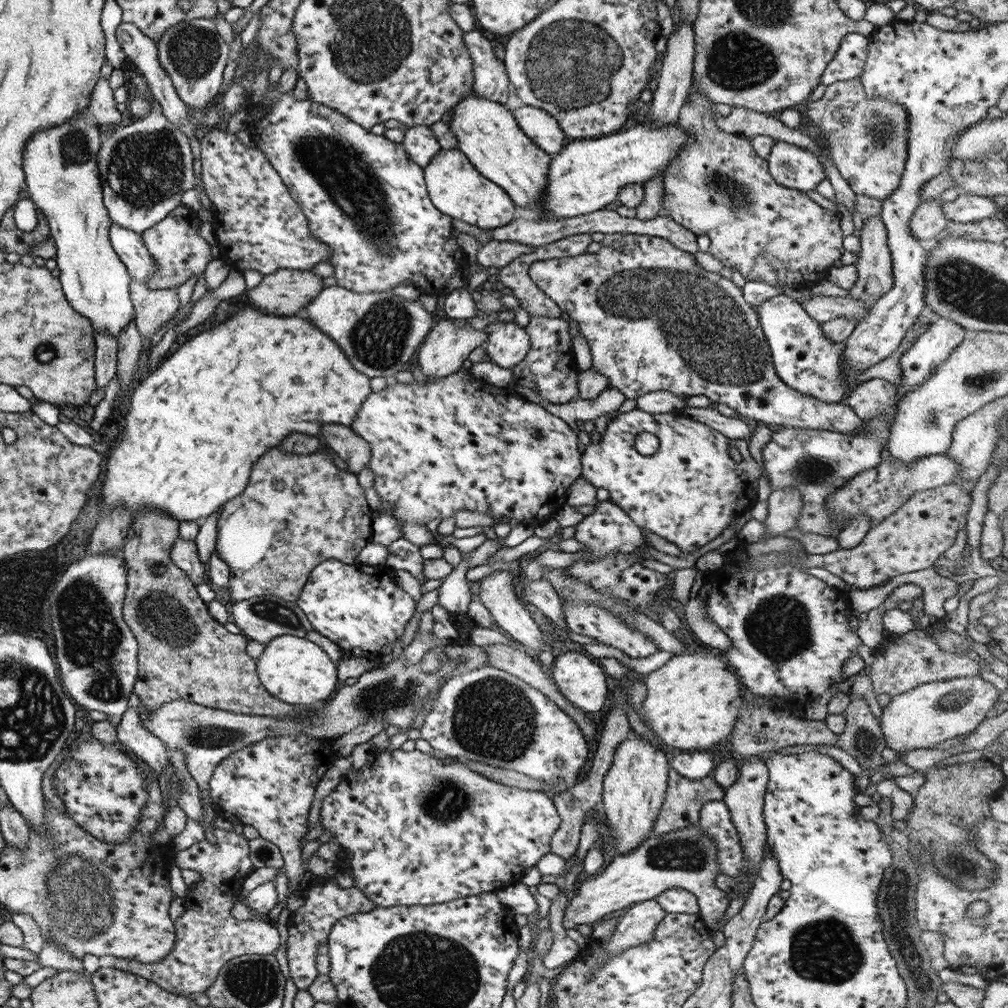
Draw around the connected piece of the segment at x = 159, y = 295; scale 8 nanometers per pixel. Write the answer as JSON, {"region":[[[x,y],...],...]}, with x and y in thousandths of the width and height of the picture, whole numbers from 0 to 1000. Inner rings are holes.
{"region":[[[129,277],[126,287],[133,306],[133,320],[140,335],[149,335],[176,311],[176,291],[172,286],[150,288]]]}

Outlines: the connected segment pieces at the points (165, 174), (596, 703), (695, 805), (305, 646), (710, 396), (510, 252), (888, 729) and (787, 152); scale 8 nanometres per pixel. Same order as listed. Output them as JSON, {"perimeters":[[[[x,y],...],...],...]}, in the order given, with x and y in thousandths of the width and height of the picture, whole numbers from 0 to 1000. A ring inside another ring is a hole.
{"perimeters":[[[[129,62],[122,68],[124,85],[136,90],[142,99],[148,101],[148,112],[142,118],[126,118],[111,132],[100,138],[94,158],[96,173],[100,182],[101,199],[112,222],[140,233],[155,220],[162,218],[176,203],[180,202],[180,192],[193,183],[190,173],[190,154],[187,138],[170,124],[161,114],[160,105],[151,97],[145,81],[138,74],[136,67]]],[[[559,647],[546,657],[548,676],[558,689],[580,707],[593,707],[606,678],[591,655],[574,647]]],[[[664,761],[659,793],[644,829],[690,817],[697,798],[702,794],[715,795],[717,789],[718,782],[702,770],[695,774],[682,774]]],[[[279,630],[270,634],[261,641],[254,658],[254,668],[261,683],[285,698],[306,699],[322,694],[334,679],[333,661],[324,649],[302,633]]],[[[622,231],[616,233],[616,238],[618,243],[614,248],[607,244],[600,244],[596,245],[591,251],[576,251],[572,254],[535,258],[524,266],[524,275],[533,283],[533,286],[549,298],[557,309],[563,312],[566,319],[572,321],[573,330],[581,337],[584,344],[586,352],[585,366],[598,371],[602,378],[604,378],[603,383],[614,387],[622,397],[631,397],[638,391],[654,387],[662,388],[672,393],[678,392],[678,394],[699,393],[705,400],[721,401],[723,405],[729,407],[730,411],[746,415],[752,421],[759,421],[764,424],[781,423],[817,427],[839,432],[847,432],[857,428],[857,419],[840,402],[835,400],[822,401],[818,398],[805,395],[801,391],[793,391],[791,387],[782,385],[779,383],[780,381],[775,379],[766,362],[766,353],[764,352],[760,335],[753,323],[750,309],[747,308],[744,302],[739,300],[739,297],[736,295],[736,287],[731,285],[725,277],[715,275],[712,271],[699,269],[691,263],[688,253],[669,246],[662,238],[658,238],[653,234]]],[[[485,239],[479,244],[476,243],[472,250],[472,260],[479,265],[490,264],[496,267],[505,262],[510,256],[529,249],[529,245],[519,244],[513,240]]],[[[971,670],[911,679],[900,687],[885,690],[879,701],[874,702],[872,723],[879,741],[886,746],[922,742],[939,732],[965,726],[977,714],[979,705],[989,693],[987,682]]],[[[776,140],[767,143],[760,161],[765,178],[783,188],[808,188],[818,177],[807,152]]]]}

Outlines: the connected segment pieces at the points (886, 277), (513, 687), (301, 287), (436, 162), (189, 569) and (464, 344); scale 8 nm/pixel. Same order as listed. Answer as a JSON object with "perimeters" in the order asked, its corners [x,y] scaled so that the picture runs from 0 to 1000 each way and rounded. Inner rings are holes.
{"perimeters":[[[[859,213],[855,216],[855,225],[851,234],[853,248],[847,260],[849,264],[849,277],[843,286],[840,287],[842,296],[864,302],[885,285],[885,258],[883,257],[879,237],[878,223],[871,213]]],[[[482,660],[450,668],[441,674],[431,692],[431,699],[424,703],[420,719],[414,724],[418,734],[427,738],[430,747],[522,768],[537,778],[537,786],[546,785],[551,790],[572,778],[571,770],[584,748],[578,727],[557,705],[548,694],[520,675]]],[[[277,267],[261,273],[252,286],[244,288],[248,302],[262,311],[275,313],[298,312],[302,304],[319,287],[318,278],[306,268]]],[[[438,148],[429,155],[426,163],[419,168],[428,202],[436,210],[477,227],[490,227],[507,220],[511,212],[509,199],[493,183],[476,175],[463,158],[452,148]]],[[[175,534],[170,546],[169,555],[176,563],[179,563],[188,573],[191,580],[201,578],[203,575],[203,564],[194,549],[194,542],[191,536]]],[[[441,314],[437,316],[430,325],[426,326],[423,335],[419,337],[414,349],[414,363],[424,375],[441,375],[455,365],[466,366],[468,359],[463,356],[469,345],[477,343],[482,336],[481,326],[471,326],[463,319],[460,323],[452,323],[449,316]]]]}

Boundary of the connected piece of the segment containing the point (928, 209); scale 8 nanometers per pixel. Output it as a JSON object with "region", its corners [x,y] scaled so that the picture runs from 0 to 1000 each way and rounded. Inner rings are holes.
{"region":[[[930,196],[916,198],[906,207],[901,225],[908,238],[912,239],[923,234],[928,236],[938,225],[939,218],[933,200],[934,198]]]}

